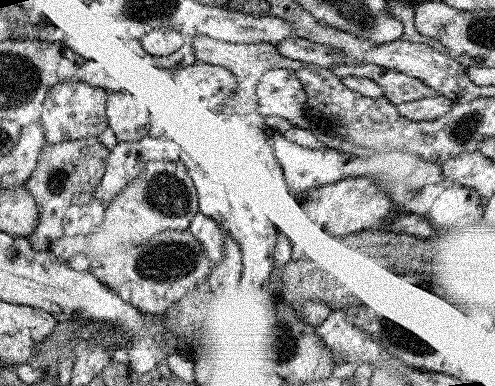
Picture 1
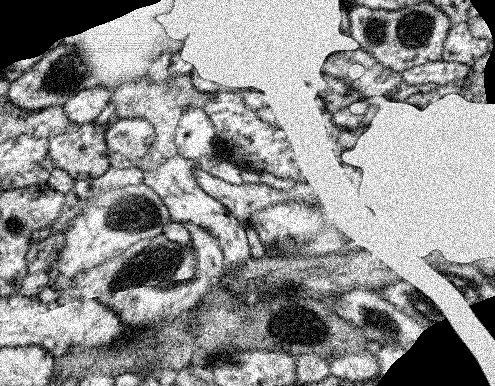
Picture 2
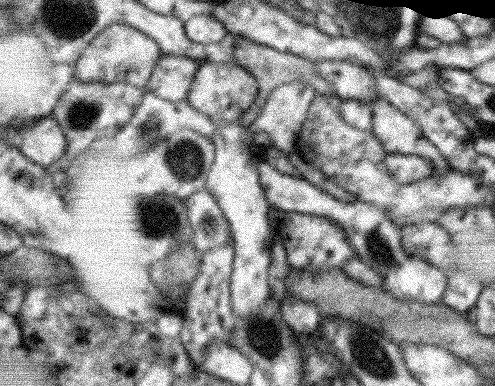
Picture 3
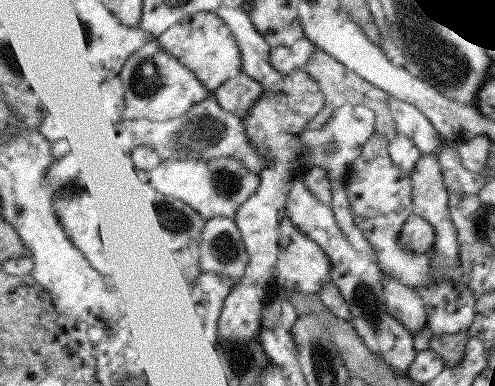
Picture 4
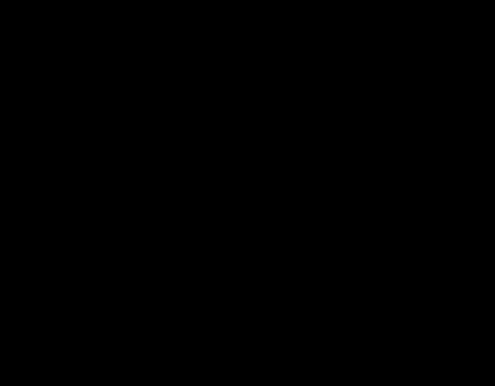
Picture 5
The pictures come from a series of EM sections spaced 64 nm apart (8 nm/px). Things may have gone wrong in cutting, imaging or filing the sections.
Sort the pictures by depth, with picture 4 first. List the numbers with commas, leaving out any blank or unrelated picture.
4, 3, 1, 2

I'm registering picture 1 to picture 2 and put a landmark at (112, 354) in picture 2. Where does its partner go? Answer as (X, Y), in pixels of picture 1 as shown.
(114, 329)

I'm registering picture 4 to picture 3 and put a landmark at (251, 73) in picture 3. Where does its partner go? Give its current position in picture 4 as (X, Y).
(318, 82)

